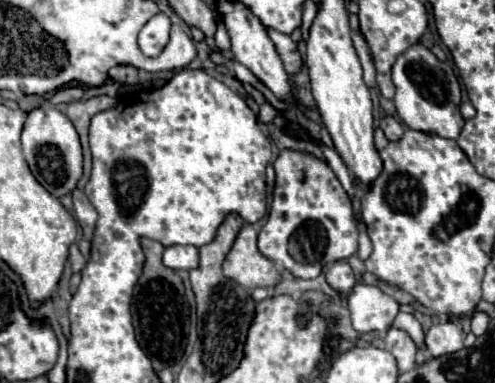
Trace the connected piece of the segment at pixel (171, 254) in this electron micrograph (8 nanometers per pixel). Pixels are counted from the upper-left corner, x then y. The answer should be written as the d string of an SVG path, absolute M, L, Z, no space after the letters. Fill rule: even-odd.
M166 247L164 249L164 265L170 269L196 269L198 265L198 249L196 247Z

